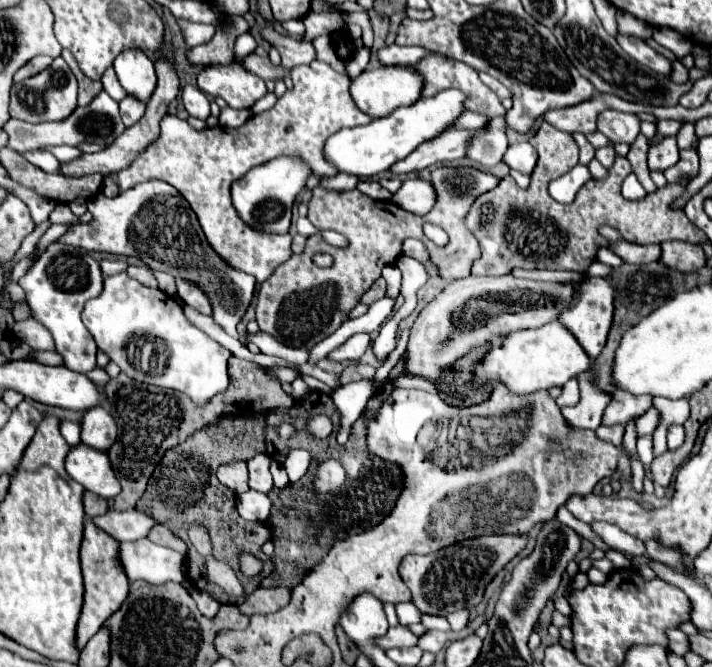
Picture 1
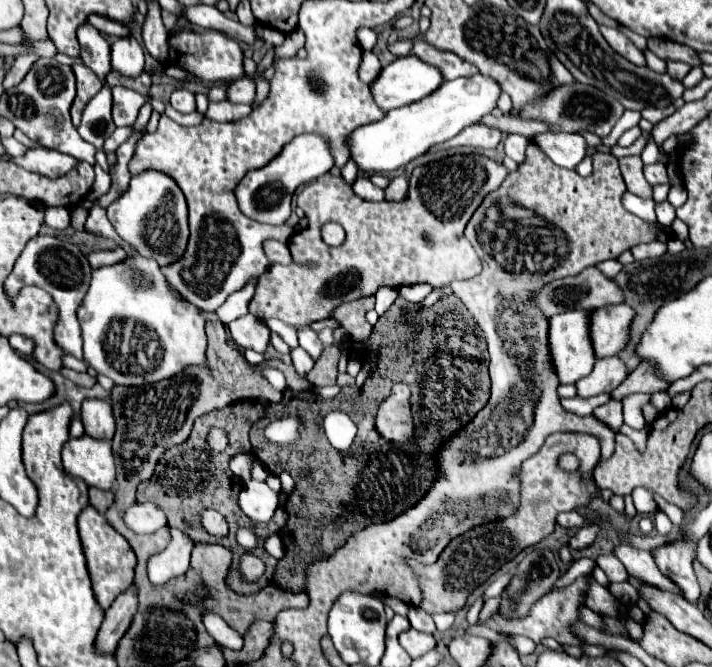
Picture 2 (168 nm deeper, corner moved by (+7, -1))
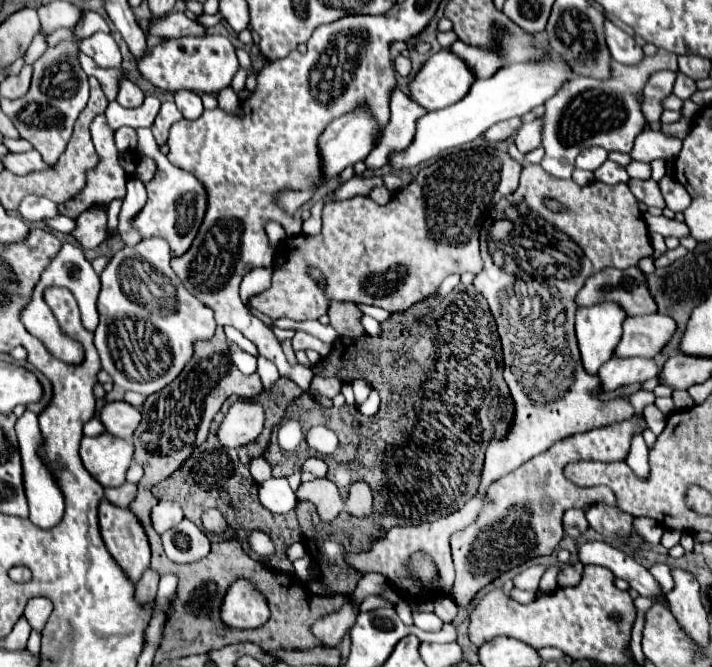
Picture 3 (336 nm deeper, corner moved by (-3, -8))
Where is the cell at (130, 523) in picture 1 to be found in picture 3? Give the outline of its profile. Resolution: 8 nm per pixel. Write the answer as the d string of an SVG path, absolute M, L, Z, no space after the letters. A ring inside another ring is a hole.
M161 501L159 505L153 507L151 519L153 519L155 531L157 533L163 533L163 531L175 527L183 519L183 509L175 501Z

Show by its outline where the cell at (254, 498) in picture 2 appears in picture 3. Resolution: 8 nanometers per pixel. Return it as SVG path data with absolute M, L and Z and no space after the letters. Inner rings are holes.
M269 479L259 485L261 503L273 513L287 513L297 505L297 497L289 487L287 479Z

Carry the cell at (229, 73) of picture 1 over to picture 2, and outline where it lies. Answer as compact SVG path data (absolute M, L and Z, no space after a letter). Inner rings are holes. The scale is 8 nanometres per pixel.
M245 76L243 80L233 80L227 84L227 100L233 104L251 104L255 98L255 82Z

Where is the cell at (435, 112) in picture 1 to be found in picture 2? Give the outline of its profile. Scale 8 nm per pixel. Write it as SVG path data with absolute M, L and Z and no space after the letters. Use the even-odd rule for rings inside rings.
M483 74L443 82L441 88L437 88L423 100L389 110L385 118L353 130L347 136L349 156L357 164L357 168L367 174L397 170L409 164L413 158L427 152L433 144L445 142L459 134L463 128L479 122L485 114L489 114L495 108L499 94L499 84Z

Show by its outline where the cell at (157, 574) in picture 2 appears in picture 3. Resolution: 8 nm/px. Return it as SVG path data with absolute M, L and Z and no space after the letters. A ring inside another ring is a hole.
M183 519L177 527L165 531L161 537L167 557L175 563L193 563L205 557L211 545L207 535L189 519Z

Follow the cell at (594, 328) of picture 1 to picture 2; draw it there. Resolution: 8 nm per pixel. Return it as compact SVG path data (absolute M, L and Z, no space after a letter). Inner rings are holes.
M609 304L609 308L597 308L591 312L591 326L589 326L589 338L593 344L595 358L605 358L605 356L615 356L629 340L629 324L633 320L635 312L627 304Z

